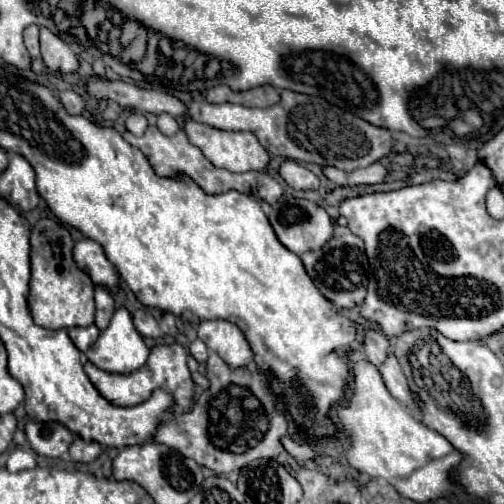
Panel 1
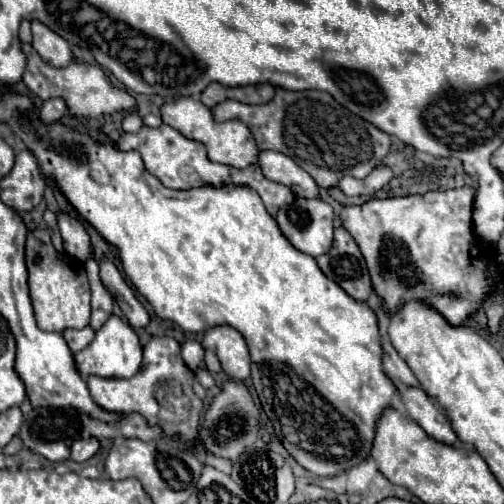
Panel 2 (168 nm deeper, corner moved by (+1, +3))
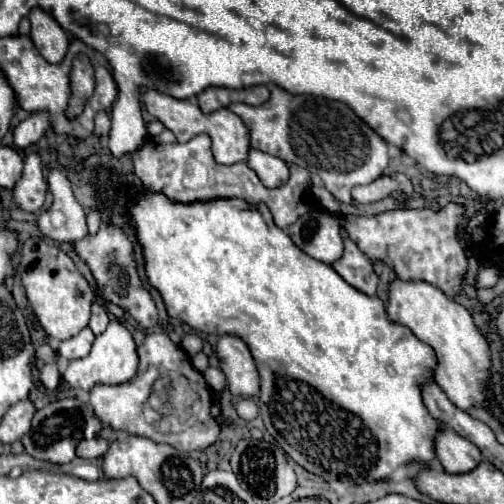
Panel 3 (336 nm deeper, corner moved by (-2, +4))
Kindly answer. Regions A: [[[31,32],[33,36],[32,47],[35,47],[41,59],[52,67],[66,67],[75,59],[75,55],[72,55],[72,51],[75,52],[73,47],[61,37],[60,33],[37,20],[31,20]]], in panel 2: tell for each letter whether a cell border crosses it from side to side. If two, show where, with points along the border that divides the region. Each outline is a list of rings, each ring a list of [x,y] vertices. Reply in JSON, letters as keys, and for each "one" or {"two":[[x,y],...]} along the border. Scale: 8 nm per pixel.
{"A":"one"}

